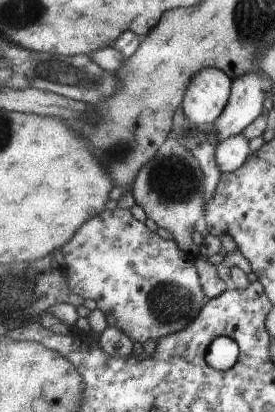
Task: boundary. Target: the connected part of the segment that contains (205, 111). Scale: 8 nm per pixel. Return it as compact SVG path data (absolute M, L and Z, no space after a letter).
M217 68L199 70L184 92L185 119L198 127L211 126L228 102L232 79Z

